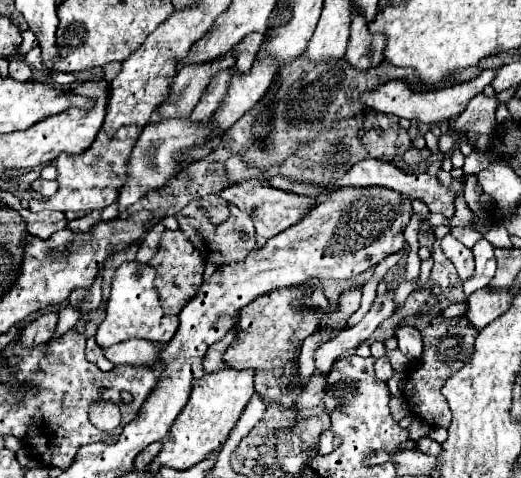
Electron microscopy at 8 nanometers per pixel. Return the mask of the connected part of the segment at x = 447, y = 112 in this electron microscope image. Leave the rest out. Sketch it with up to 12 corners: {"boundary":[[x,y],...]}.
{"boundary":[[495,70],[415,92],[389,80],[359,96],[373,112],[439,124],[483,92]]}

